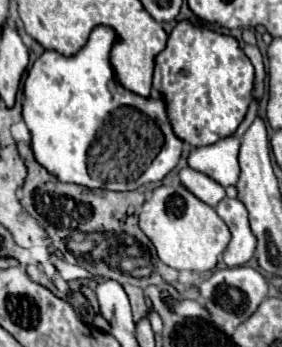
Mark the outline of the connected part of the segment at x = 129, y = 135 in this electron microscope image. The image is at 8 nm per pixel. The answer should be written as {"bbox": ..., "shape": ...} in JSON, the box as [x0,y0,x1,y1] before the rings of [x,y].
{"bbox":[22,26,182,190],"shape":[[[108,26],[92,30],[88,44],[74,56],[66,58],[54,50],[46,50],[28,70],[24,80],[22,116],[32,134],[30,146],[36,162],[46,168],[60,182],[80,184],[86,188],[104,190],[136,190],[148,182],[160,182],[176,164],[182,154],[182,142],[174,138],[166,118],[162,98],[142,98],[120,86],[110,66],[110,46],[116,34]]]}

